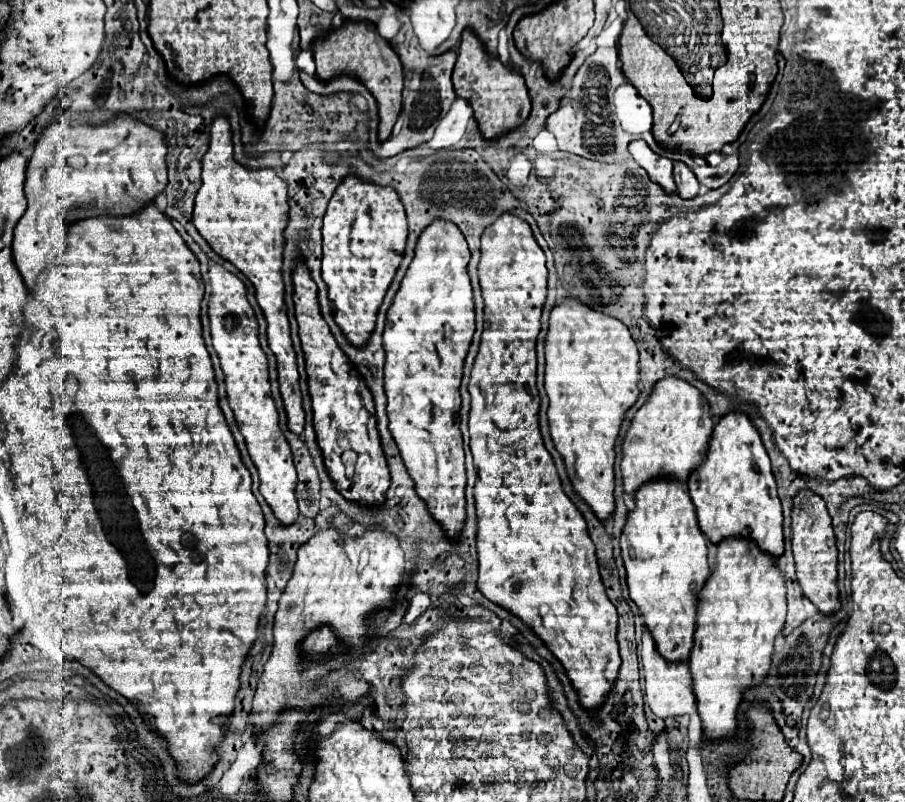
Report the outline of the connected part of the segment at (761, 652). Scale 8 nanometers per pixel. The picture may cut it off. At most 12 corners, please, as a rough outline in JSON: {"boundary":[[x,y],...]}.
{"boundary":[[754,541],[718,543],[692,689],[708,741],[768,677],[786,585]]}

